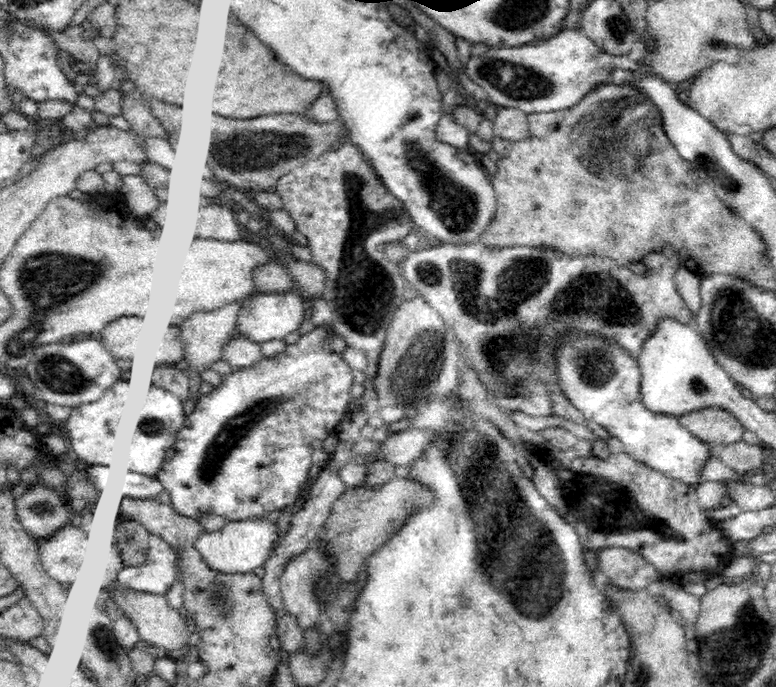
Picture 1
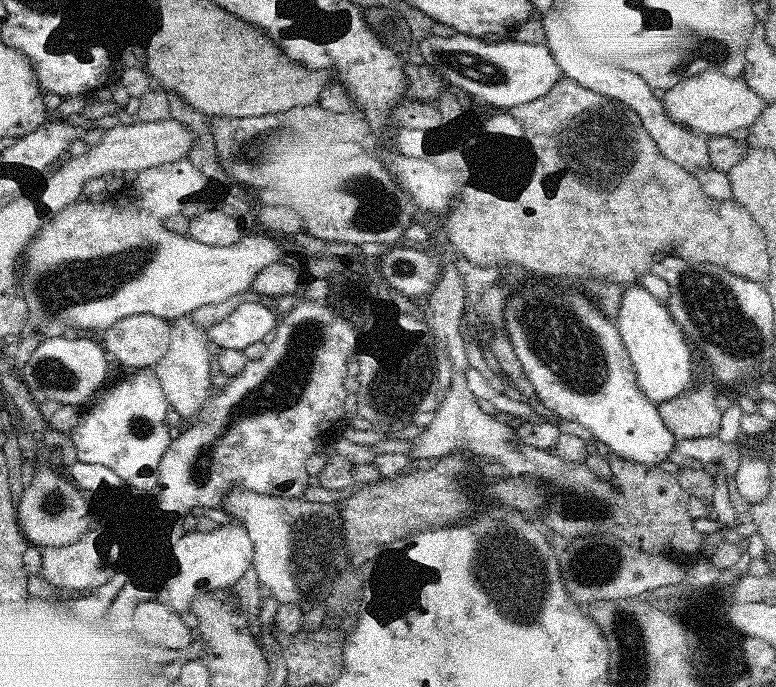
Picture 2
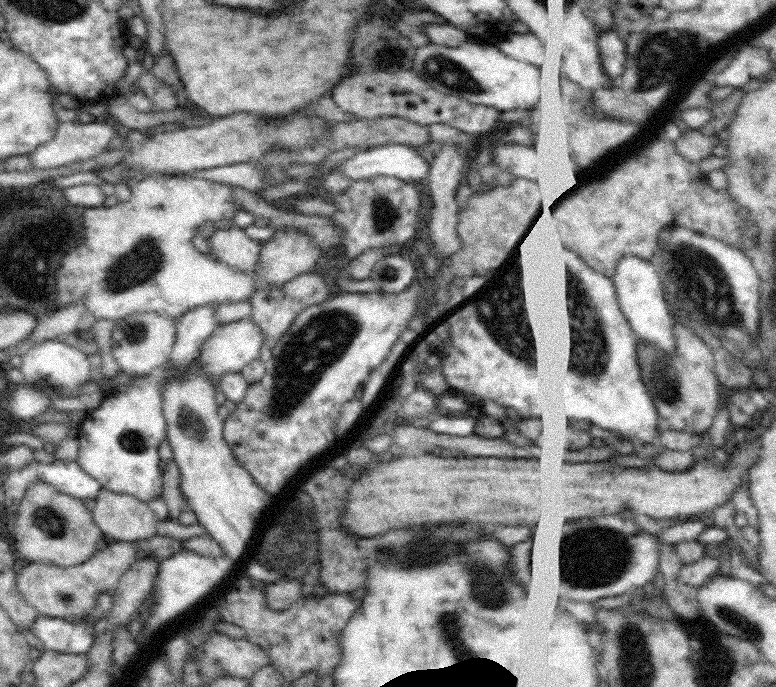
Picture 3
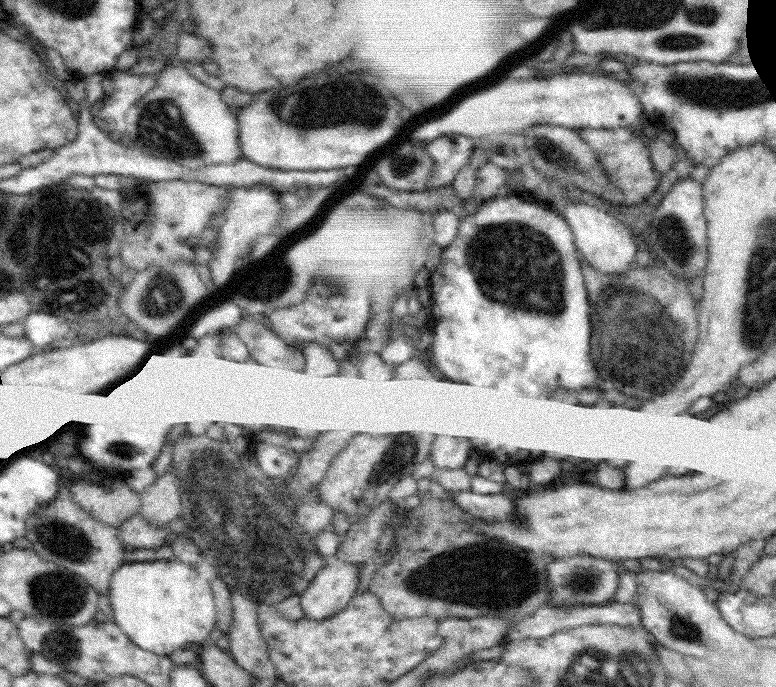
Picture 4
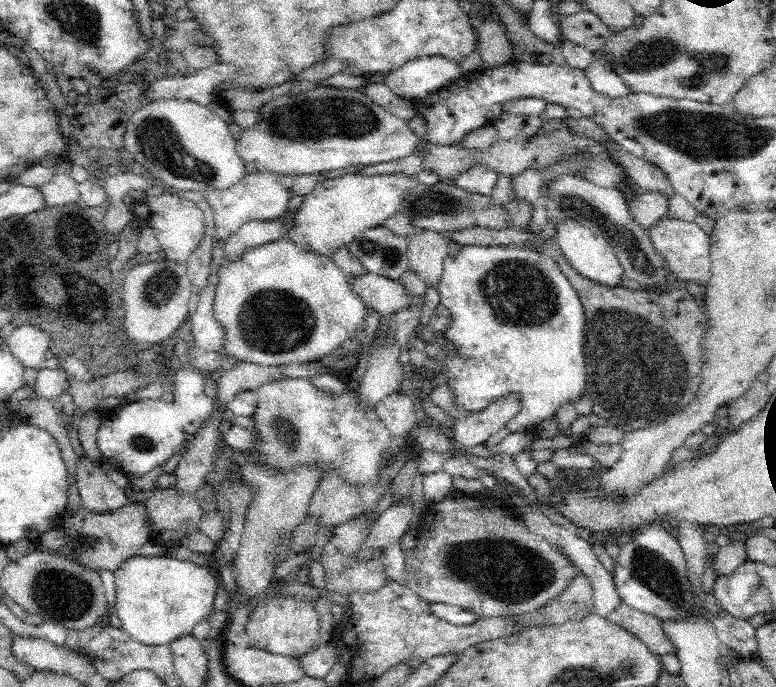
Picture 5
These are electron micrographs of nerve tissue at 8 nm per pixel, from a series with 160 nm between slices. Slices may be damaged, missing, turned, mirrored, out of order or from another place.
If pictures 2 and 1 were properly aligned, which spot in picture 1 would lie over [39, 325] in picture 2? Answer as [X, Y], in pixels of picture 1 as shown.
[31, 323]

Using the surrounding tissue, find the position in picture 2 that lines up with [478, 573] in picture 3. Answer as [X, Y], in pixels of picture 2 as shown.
[507, 590]

